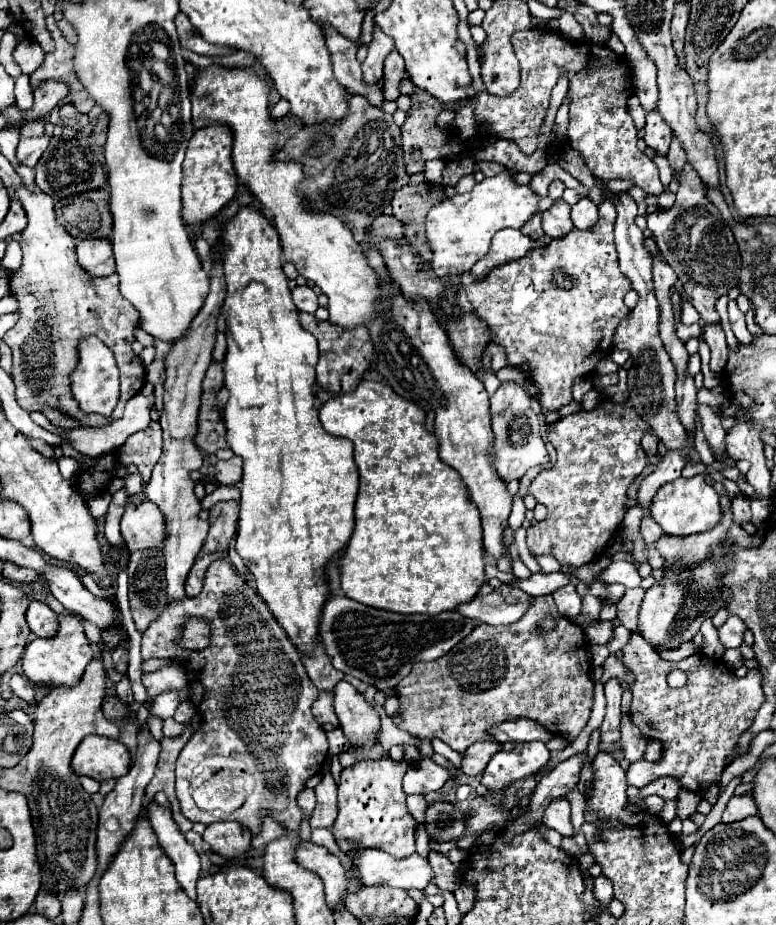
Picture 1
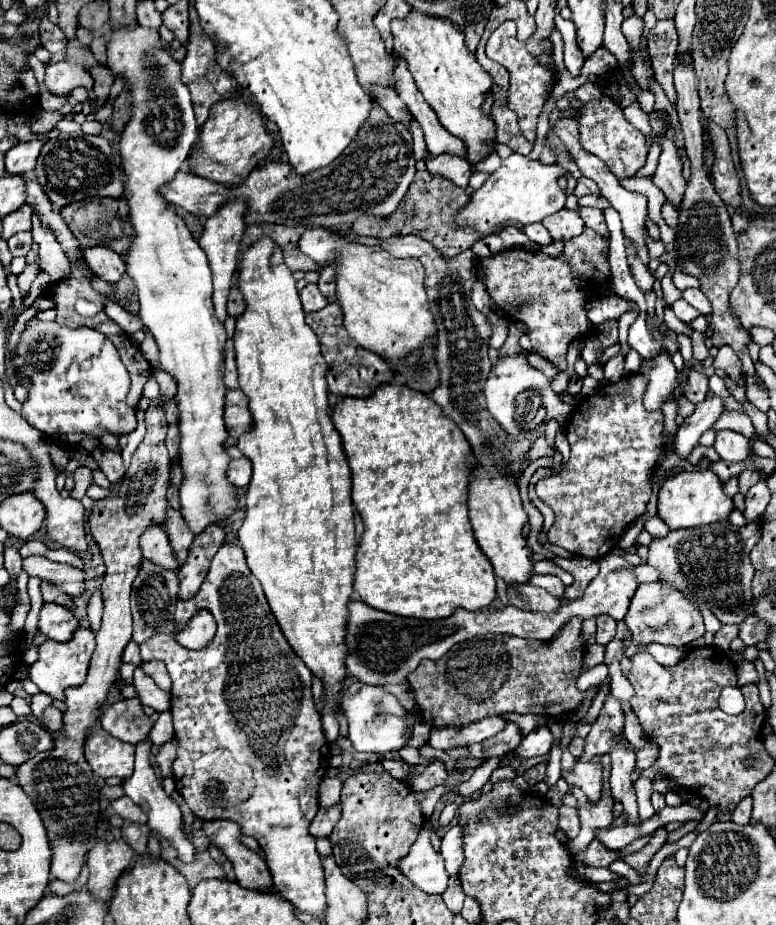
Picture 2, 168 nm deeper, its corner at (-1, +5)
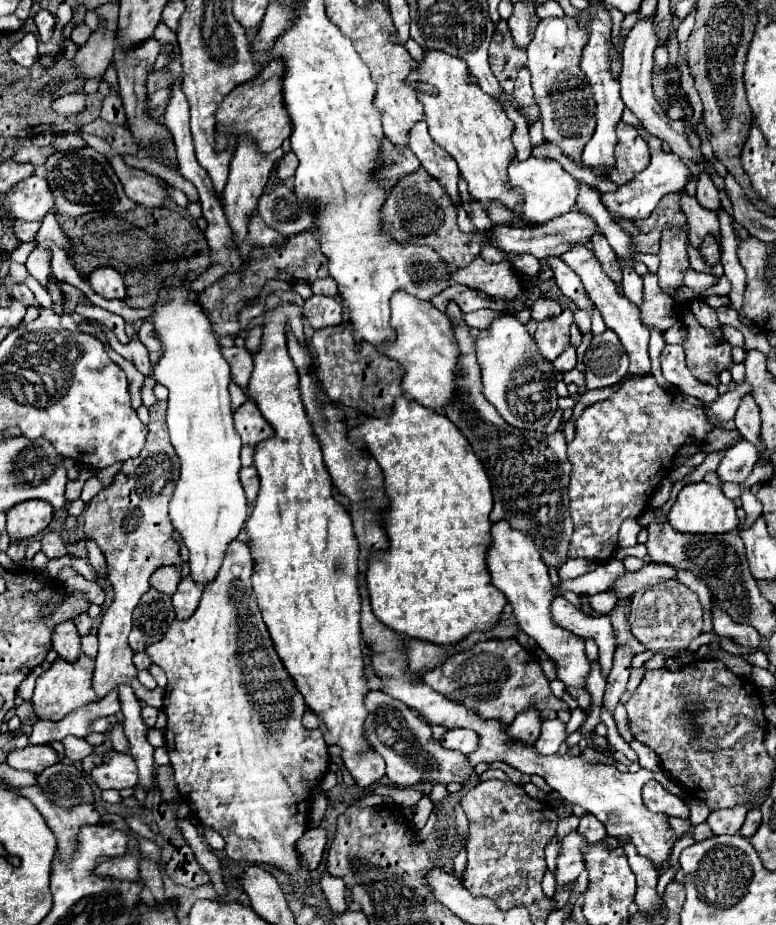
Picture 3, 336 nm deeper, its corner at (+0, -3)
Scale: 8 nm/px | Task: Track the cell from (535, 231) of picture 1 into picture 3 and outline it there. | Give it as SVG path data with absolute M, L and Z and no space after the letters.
M547 256L545 262L553 268L555 282L557 282L557 286L561 288L561 292L563 292L567 298L571 298L579 308L589 310L589 300L585 298L581 278L579 278L573 270L569 270L569 268L561 262L561 258L555 258L555 256L551 258L551 256Z

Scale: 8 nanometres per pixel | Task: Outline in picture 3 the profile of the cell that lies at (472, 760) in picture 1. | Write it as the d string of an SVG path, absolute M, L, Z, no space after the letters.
M529 710L529 712L521 712L521 716L513 720L513 724L507 728L507 736L523 742L525 746L533 746L533 742L539 736L539 730L541 730L541 716Z

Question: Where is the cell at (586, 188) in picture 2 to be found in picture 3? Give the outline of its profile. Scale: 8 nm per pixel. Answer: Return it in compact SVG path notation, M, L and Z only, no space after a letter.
M643 126L637 128L639 134L643 136L643 140L649 144L651 148L651 164L639 172L637 176L633 176L633 180L629 180L629 184L625 186L619 186L617 192L609 192L609 194L603 194L601 200L605 204L605 208L609 210L609 214L613 218L621 216L621 218L629 218L629 220L645 220L649 218L649 214L655 210L655 206L659 204L659 200L665 196L665 194L671 194L671 192L679 192L683 190L685 182L689 180L691 172L689 168L685 166L685 162L677 156L677 154L667 154L663 152L661 148L661 142L657 136L649 134Z

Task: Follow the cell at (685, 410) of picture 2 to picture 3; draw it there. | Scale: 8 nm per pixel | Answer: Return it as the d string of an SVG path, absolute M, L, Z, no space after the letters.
M653 374L631 376L623 386L607 400L591 404L583 410L575 422L575 438L567 444L567 456L571 462L571 484L569 484L569 510L575 524L569 558L585 560L609 560L617 550L617 532L627 518L639 518L649 504L649 498L657 484L673 470L673 456L683 444L703 442L711 432L707 424L705 406L687 394L663 390Z

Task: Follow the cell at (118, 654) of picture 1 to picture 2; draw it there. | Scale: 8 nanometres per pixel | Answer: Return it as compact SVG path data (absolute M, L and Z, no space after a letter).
M130 642L130 644L126 646L122 660L124 660L124 662L130 662L130 664L134 664L134 666L142 664L142 658L140 658L140 648L138 648L138 644L136 644L136 642Z

